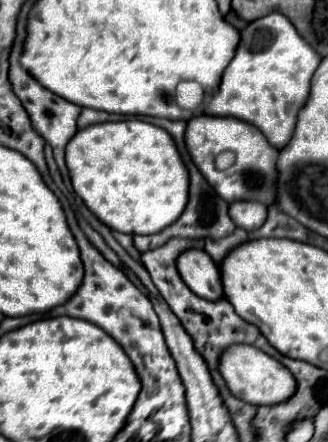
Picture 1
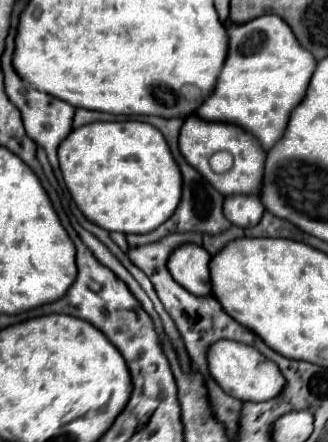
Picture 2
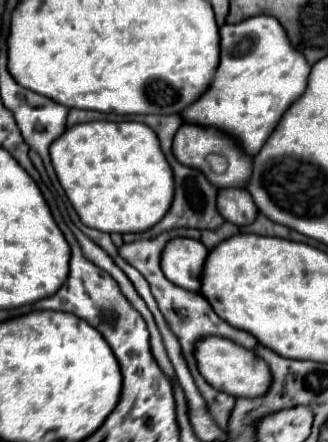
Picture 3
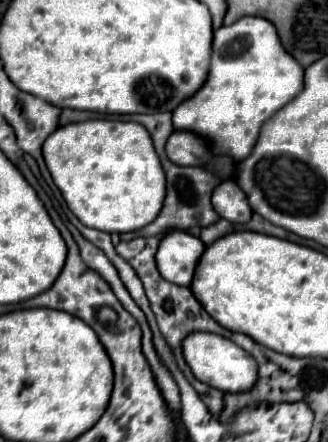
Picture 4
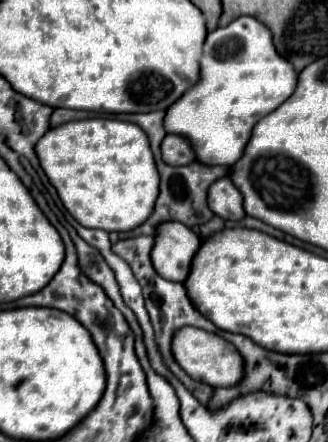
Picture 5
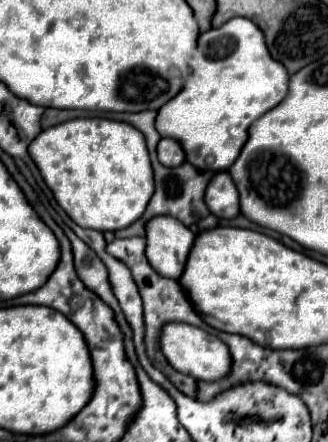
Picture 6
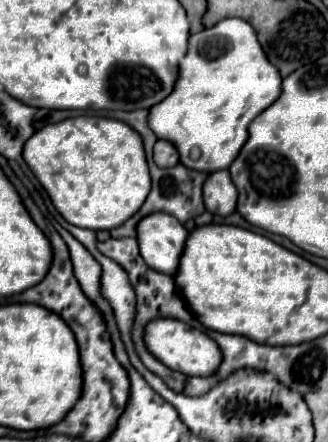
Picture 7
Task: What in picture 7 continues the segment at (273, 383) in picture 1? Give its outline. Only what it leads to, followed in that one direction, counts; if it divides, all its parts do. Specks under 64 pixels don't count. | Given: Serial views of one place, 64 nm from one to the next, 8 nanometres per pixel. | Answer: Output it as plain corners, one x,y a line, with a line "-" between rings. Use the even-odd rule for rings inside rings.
152,320
144,334
148,350
170,370
178,370
186,376
212,376
222,364
220,346
202,330
196,330
178,320

